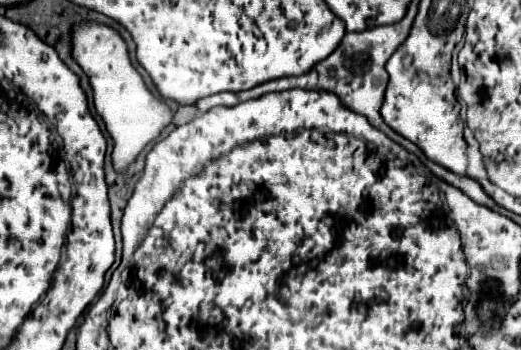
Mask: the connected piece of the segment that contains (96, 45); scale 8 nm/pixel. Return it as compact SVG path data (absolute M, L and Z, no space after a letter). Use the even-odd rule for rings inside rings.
M81 21L71 29L71 57L89 77L95 111L101 115L113 139L113 167L115 171L127 171L145 145L157 139L161 131L173 121L173 113L161 97L155 97L147 89L143 77L131 63L127 43L119 31L97 21Z

